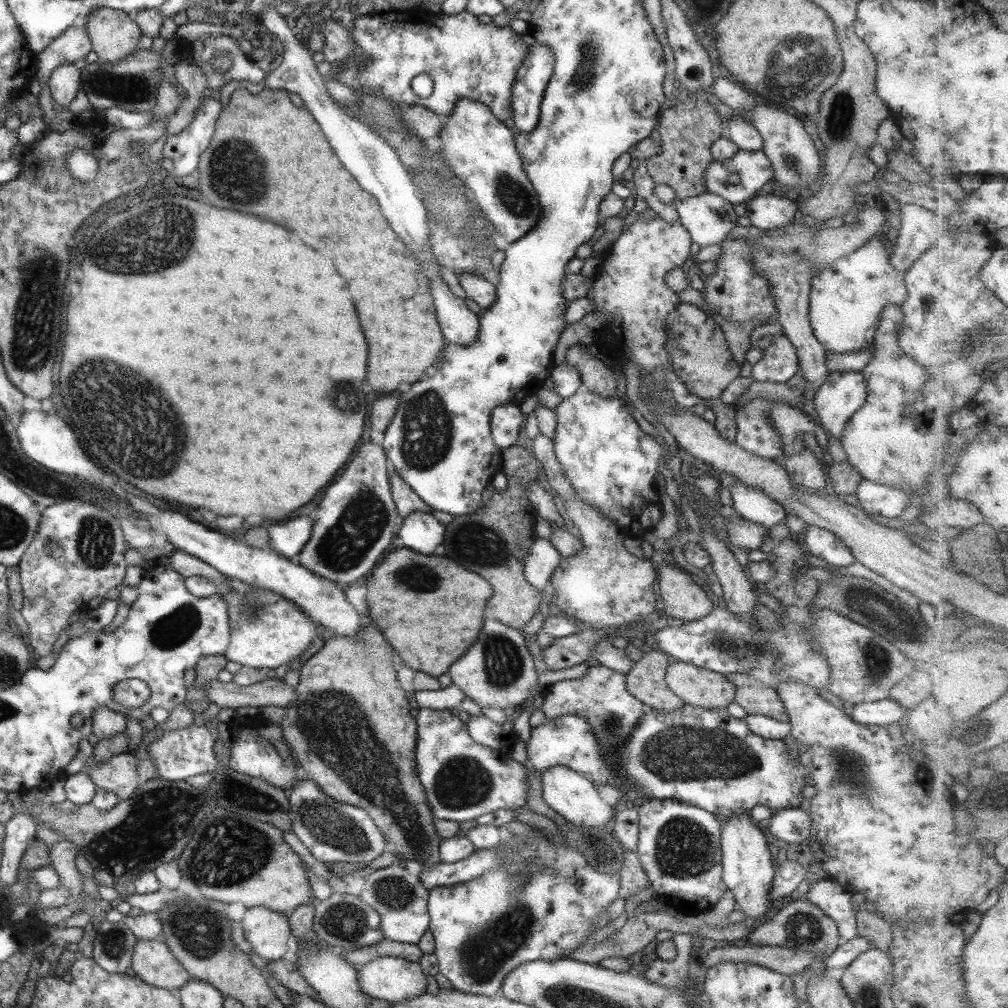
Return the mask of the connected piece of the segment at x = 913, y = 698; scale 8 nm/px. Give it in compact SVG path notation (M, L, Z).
M922 671L905 680L896 683L889 690L889 698L895 700L900 706L911 711L916 708L922 700L931 696L930 688L932 683L930 678Z

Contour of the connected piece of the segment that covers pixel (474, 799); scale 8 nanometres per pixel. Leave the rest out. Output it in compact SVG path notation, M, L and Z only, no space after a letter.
M420 708L417 720L417 745L415 750L416 772L435 820L466 822L482 814L500 809L514 809L526 804L527 770L511 759L506 752L476 744L467 724L458 718L457 710L431 710Z

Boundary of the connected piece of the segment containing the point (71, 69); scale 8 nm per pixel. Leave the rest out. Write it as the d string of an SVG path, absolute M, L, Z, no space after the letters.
M62 63L52 72L49 78L49 88L56 108L67 109L76 98L81 85L80 64Z

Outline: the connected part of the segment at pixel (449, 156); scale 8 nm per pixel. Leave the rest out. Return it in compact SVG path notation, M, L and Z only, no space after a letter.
M464 98L456 101L439 137L442 141L440 153L446 165L467 188L469 200L479 205L495 228L496 248L506 251L512 242L526 236L541 217L537 192L527 178L515 146L516 132L496 118L488 106Z

